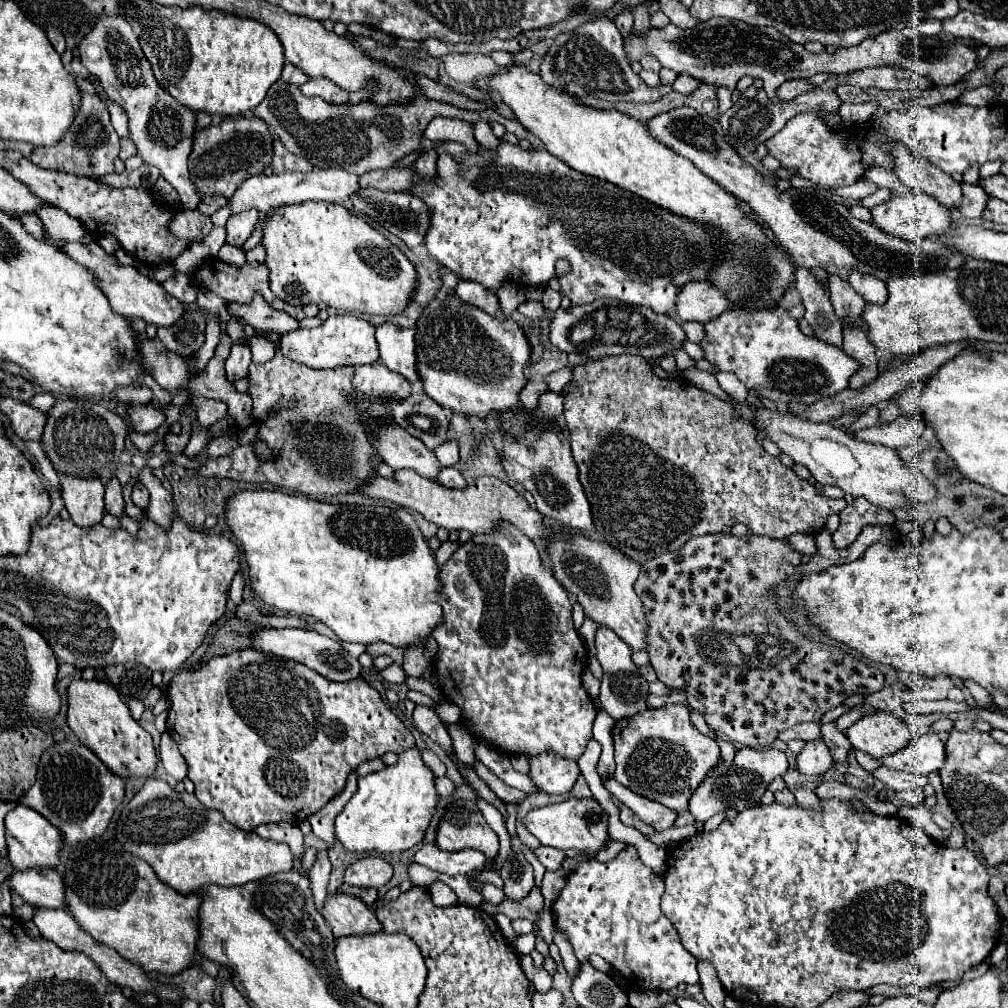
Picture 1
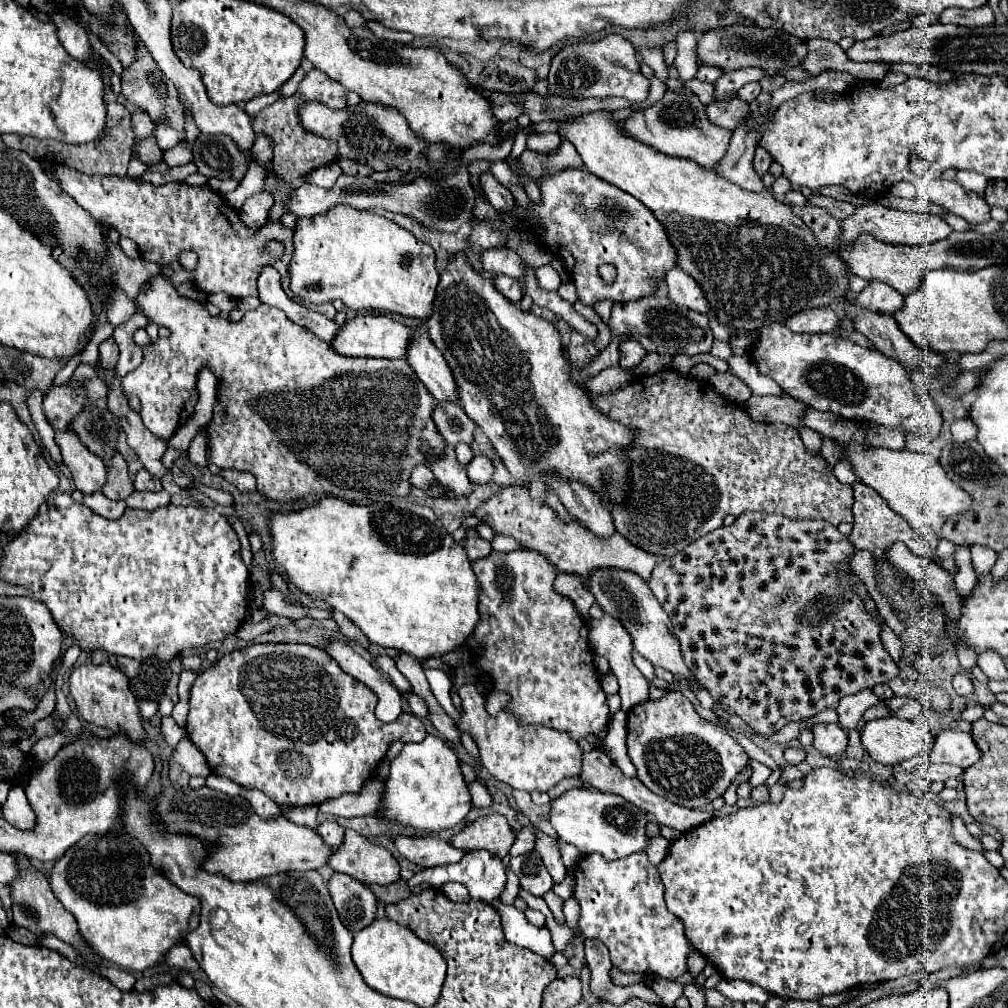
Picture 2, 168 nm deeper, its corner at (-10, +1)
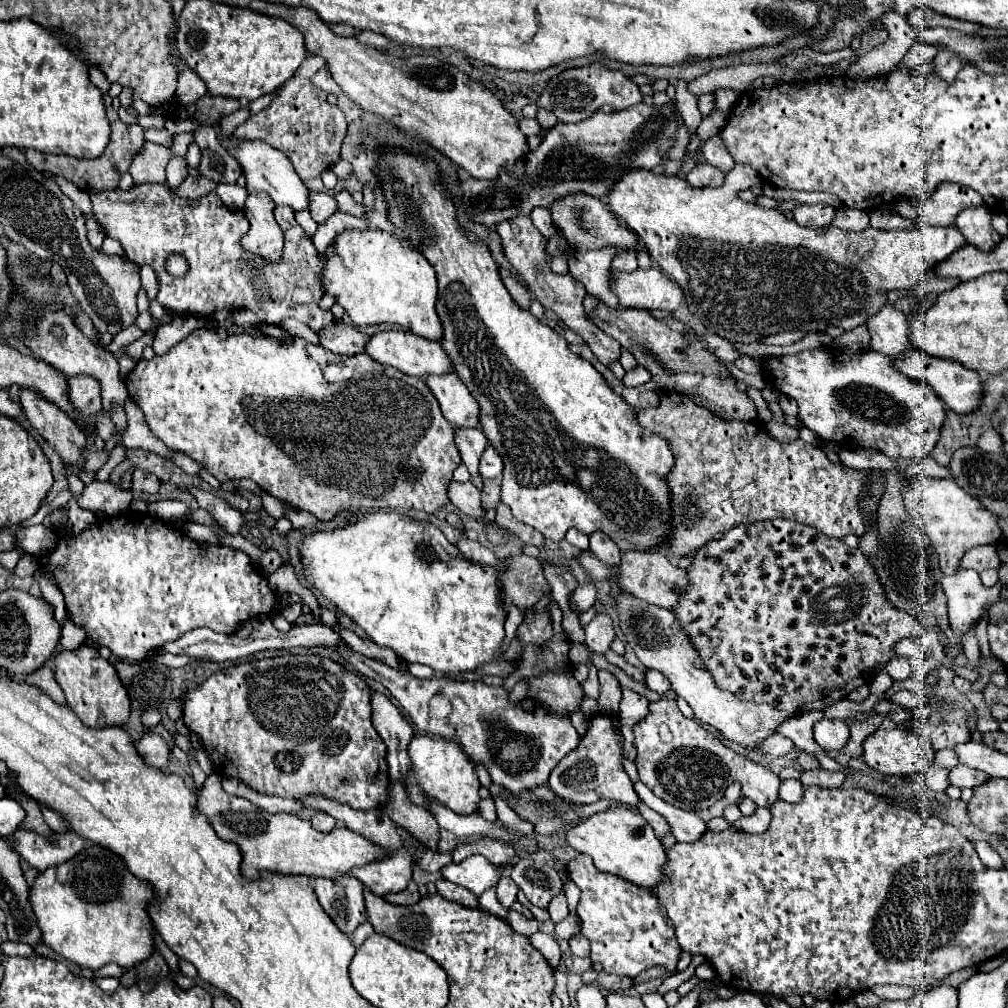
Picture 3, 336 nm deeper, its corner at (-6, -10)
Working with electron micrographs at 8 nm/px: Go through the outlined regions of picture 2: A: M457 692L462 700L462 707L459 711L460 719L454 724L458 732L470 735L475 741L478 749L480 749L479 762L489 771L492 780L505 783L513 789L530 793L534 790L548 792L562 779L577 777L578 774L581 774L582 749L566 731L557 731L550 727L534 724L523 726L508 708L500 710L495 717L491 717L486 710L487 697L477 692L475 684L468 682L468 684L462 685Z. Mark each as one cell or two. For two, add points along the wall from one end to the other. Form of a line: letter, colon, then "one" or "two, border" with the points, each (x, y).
A: one

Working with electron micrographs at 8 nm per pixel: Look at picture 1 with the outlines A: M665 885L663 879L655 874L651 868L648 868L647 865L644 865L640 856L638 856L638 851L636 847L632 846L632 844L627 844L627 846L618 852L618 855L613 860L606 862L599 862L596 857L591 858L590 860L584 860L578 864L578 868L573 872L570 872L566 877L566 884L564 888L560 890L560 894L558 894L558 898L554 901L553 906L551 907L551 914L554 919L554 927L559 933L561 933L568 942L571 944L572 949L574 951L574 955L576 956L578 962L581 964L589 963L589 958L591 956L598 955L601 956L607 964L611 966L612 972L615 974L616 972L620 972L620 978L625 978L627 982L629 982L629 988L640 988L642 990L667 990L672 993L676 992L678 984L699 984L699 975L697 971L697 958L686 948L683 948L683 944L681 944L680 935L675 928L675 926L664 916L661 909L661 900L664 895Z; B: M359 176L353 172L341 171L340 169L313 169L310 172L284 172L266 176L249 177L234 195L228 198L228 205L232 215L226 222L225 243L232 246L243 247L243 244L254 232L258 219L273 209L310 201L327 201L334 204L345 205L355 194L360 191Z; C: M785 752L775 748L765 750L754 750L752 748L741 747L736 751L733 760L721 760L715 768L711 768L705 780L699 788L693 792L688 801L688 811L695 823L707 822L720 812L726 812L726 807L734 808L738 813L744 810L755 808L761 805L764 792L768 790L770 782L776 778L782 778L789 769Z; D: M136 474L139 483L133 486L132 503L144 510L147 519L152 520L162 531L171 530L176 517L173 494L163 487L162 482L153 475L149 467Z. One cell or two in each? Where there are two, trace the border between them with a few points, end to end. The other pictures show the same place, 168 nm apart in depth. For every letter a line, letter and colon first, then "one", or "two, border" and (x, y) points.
A: one
B: two, border (232, 215), (249, 208), (254, 208), (262, 215)
C: one
D: two, border (139, 483), (144, 486), (148, 493), (148, 503), (145, 510)

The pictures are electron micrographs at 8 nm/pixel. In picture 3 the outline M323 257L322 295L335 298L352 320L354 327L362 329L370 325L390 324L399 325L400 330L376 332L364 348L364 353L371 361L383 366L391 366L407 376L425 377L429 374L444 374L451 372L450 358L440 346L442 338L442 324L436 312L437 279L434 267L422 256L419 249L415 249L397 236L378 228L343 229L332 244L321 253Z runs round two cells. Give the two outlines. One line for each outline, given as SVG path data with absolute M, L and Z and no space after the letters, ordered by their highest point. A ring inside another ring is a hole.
M378 228L343 229L321 257L322 295L335 298L335 304L345 310L354 327L398 324L401 329L427 340L441 340L443 329L436 312L436 274L419 249Z
M403 329L376 332L366 343L364 353L371 361L383 366L391 366L407 376L425 377L429 374L440 375L452 371L450 358L446 357L440 341L427 340Z

